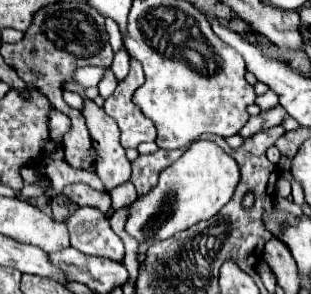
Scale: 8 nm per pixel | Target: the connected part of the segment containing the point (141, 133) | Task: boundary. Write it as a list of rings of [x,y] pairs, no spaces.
[[[130,58],[130,74],[124,82],[120,82],[114,94],[106,100],[104,110],[112,116],[122,130],[122,146],[136,148],[140,142],[156,140],[156,126],[142,114],[142,110],[132,102],[134,92],[144,84],[142,64]]]

